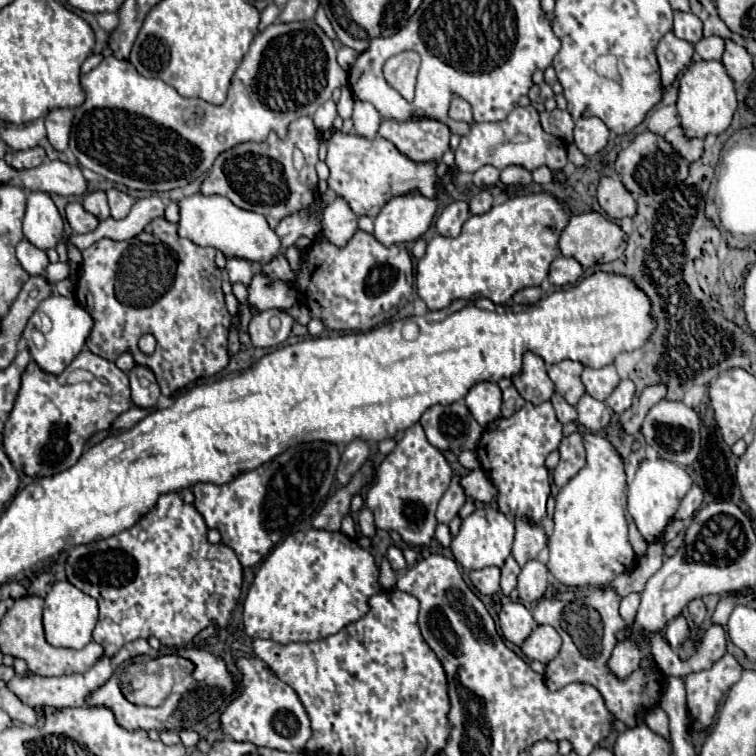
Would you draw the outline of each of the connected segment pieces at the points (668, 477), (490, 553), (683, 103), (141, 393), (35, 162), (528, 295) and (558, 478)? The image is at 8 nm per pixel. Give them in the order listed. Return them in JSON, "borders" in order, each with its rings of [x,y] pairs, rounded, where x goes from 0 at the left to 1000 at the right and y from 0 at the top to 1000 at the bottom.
{"borders":[[[[852,607],[831,642],[831,679],[836,681],[844,702],[854,713],[854,718],[865,718],[876,710],[878,697],[884,694],[886,684],[892,684],[894,671],[899,668],[902,657],[915,644],[915,634],[905,618],[881,610],[881,607]]],[[[635,668],[624,681],[611,687],[606,708],[598,710],[595,726],[601,734],[601,742],[608,745],[616,755],[624,753],[640,753],[640,750],[664,750],[667,739],[677,729],[680,716],[680,692],[677,684],[659,676],[653,668]]],[[[921,81],[905,94],[899,104],[894,144],[899,168],[907,181],[931,184],[934,179],[952,179],[963,171],[974,147],[974,120],[968,104],[963,104],[963,97],[958,89],[952,89],[952,81]]],[[[180,483],[169,493],[169,499],[172,499],[172,528],[175,528],[175,533],[185,541],[204,538],[209,525],[212,525],[212,512],[206,507],[204,493],[190,483]]],[[[42,194],[42,197],[21,200],[13,218],[19,224],[40,224],[40,221],[50,221],[58,213],[61,213],[61,200],[56,194]]],[[[696,380],[680,390],[680,398],[683,401],[709,401],[714,396],[714,390],[717,390],[714,380]]],[[[757,573],[751,578],[746,578],[741,583],[741,610],[733,620],[733,639],[738,644],[746,644],[746,639],[751,639],[751,634],[757,634],[757,628],[762,628],[762,623],[767,623],[767,618],[772,618],[772,589],[770,589],[770,575],[767,573]]]]}

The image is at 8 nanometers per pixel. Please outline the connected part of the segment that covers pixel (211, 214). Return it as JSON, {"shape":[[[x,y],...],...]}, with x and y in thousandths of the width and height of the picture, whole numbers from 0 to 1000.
{"shape":[[[251,258],[238,266],[238,292],[235,311],[257,319],[265,327],[283,327],[299,340],[320,340],[328,345],[354,348],[370,332],[368,311],[354,300],[349,284],[312,274],[304,263],[294,258]]]}

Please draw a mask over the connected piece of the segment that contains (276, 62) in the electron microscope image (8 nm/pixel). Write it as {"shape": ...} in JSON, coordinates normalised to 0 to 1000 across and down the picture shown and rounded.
{"shape":[[[415,28],[360,30],[341,44],[307,102],[299,136],[288,142],[267,131],[238,128],[235,120],[217,107],[188,102],[172,81],[138,75],[127,91],[108,99],[114,136],[101,144],[98,168],[93,176],[93,200],[108,221],[116,221],[151,242],[161,242],[169,250],[206,255],[225,253],[267,234],[272,226],[278,226],[291,202],[317,189],[349,187],[357,173],[376,181],[381,163],[399,152],[413,155],[415,147],[439,128],[444,115],[458,112],[458,102],[460,97],[444,81],[442,57]]]}

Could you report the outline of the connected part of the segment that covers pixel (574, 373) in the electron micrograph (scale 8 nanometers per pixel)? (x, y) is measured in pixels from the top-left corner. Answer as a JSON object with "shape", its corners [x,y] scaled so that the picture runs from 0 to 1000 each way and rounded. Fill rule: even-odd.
{"shape":[[[741,478],[725,485],[725,496],[735,512],[735,517],[754,533],[762,536],[765,528],[772,522],[772,509],[767,504],[767,491],[772,488],[765,478]]]}

